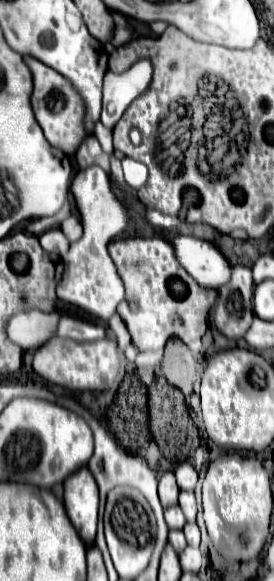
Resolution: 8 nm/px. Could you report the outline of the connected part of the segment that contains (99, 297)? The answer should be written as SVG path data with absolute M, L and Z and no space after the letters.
M98 165L78 171L70 191L74 193L74 199L80 211L84 235L80 241L70 245L70 251L64 261L66 265L64 275L62 275L62 281L58 283L58 299L88 311L98 319L108 321L116 313L118 303L124 299L124 287L106 251L106 245L112 241L112 237L120 235L128 227L128 213L112 193L108 173Z

